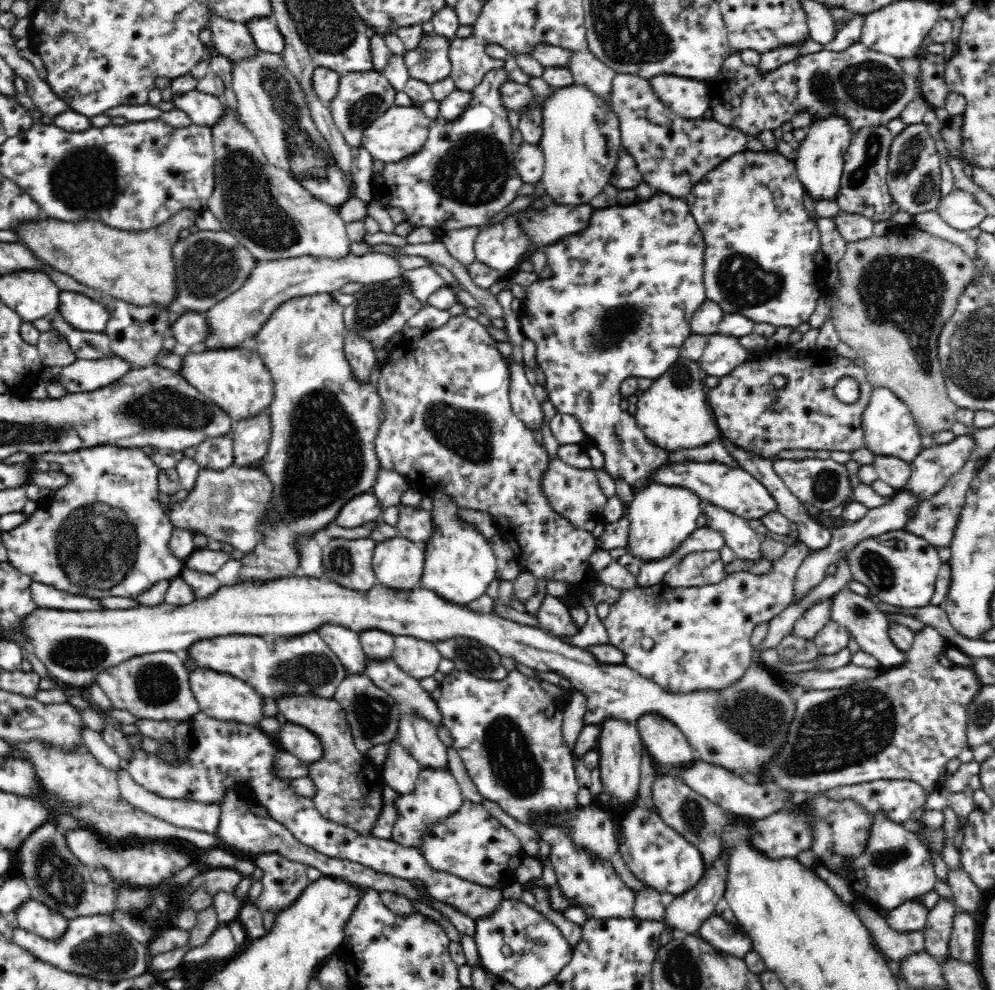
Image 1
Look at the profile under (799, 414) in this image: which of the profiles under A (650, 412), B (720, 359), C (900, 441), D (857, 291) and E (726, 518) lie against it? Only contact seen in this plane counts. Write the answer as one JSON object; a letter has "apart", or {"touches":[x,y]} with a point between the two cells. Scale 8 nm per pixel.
{"A":{"touches":[712,412]},"B":{"touches":[735,367]},"C":{"touches":[861,417]},"D":{"touches":[865,373]},"E":"apart"}

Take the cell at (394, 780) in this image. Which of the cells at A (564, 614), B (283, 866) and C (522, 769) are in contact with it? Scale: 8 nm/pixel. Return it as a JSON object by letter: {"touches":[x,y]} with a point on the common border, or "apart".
{"A":"apart","B":"apart","C":"apart"}

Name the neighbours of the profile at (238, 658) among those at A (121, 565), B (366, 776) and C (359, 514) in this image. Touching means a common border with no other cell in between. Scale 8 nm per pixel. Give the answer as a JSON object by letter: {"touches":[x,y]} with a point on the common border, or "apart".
{"A":"apart","B":{"touches":[304,695]},"C":"apart"}

